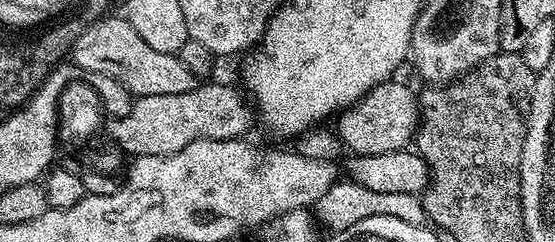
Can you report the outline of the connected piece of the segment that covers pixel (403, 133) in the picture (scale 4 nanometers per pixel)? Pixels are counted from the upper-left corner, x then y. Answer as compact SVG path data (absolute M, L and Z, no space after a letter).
M378 83L337 116L337 134L351 155L372 155L402 151L414 140L419 129L419 100L416 92L403 83Z

